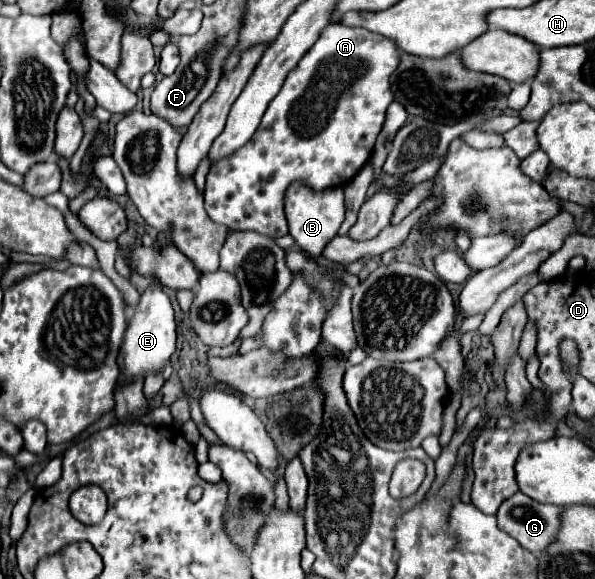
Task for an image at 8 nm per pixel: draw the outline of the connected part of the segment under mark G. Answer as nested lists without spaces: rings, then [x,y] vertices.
[[[516,493],[510,499],[506,499],[498,509],[498,527],[506,533],[510,533],[524,549],[528,549],[534,555],[540,555],[542,549],[552,545],[556,541],[558,529],[560,529],[560,513],[562,509],[556,505],[542,505],[524,493]]]

